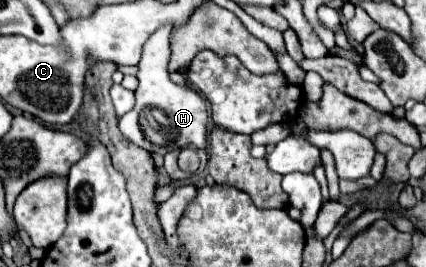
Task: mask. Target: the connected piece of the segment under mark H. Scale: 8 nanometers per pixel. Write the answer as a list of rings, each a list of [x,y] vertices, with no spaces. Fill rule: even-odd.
[[[170,27],[156,29],[144,45],[142,59],[138,63],[138,89],[136,89],[136,107],[120,119],[120,133],[134,145],[166,155],[170,149],[180,149],[184,145],[206,145],[206,103],[202,95],[190,87],[180,87],[170,81],[166,65],[170,57],[168,35]]]

